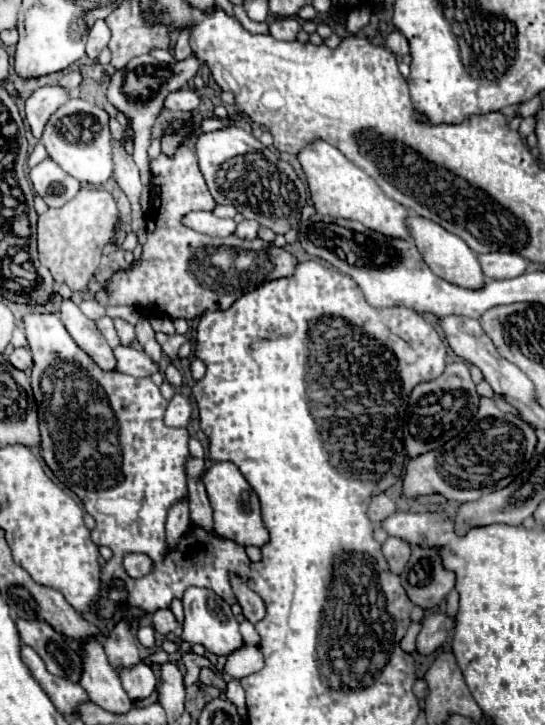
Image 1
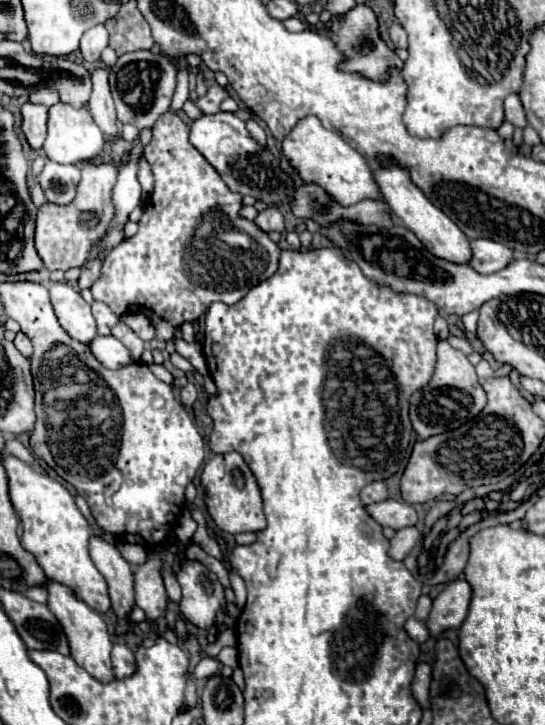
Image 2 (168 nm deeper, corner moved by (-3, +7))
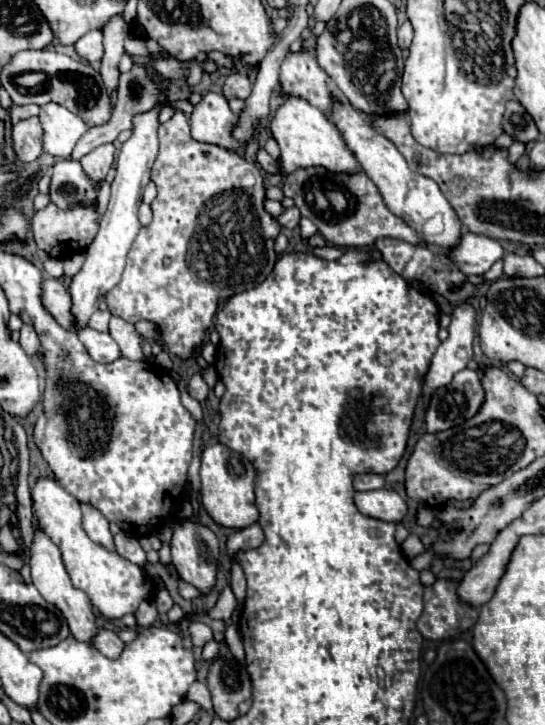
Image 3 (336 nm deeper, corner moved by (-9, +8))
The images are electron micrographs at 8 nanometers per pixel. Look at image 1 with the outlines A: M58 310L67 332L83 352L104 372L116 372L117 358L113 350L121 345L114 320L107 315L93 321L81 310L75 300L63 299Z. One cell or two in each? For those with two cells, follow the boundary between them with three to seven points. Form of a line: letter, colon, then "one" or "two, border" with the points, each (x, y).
A: two, border (96, 322), (95, 325), (98, 331), (114, 348)

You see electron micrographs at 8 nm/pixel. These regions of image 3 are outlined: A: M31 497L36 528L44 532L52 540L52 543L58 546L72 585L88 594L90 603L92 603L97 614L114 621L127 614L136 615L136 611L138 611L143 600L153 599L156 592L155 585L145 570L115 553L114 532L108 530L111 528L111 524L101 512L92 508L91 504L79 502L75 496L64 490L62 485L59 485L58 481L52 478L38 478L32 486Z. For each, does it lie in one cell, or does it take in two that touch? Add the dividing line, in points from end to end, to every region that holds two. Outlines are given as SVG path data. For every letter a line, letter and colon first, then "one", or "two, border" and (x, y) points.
A: two, border (81, 503), (83, 530), (93, 541), (114, 553)

